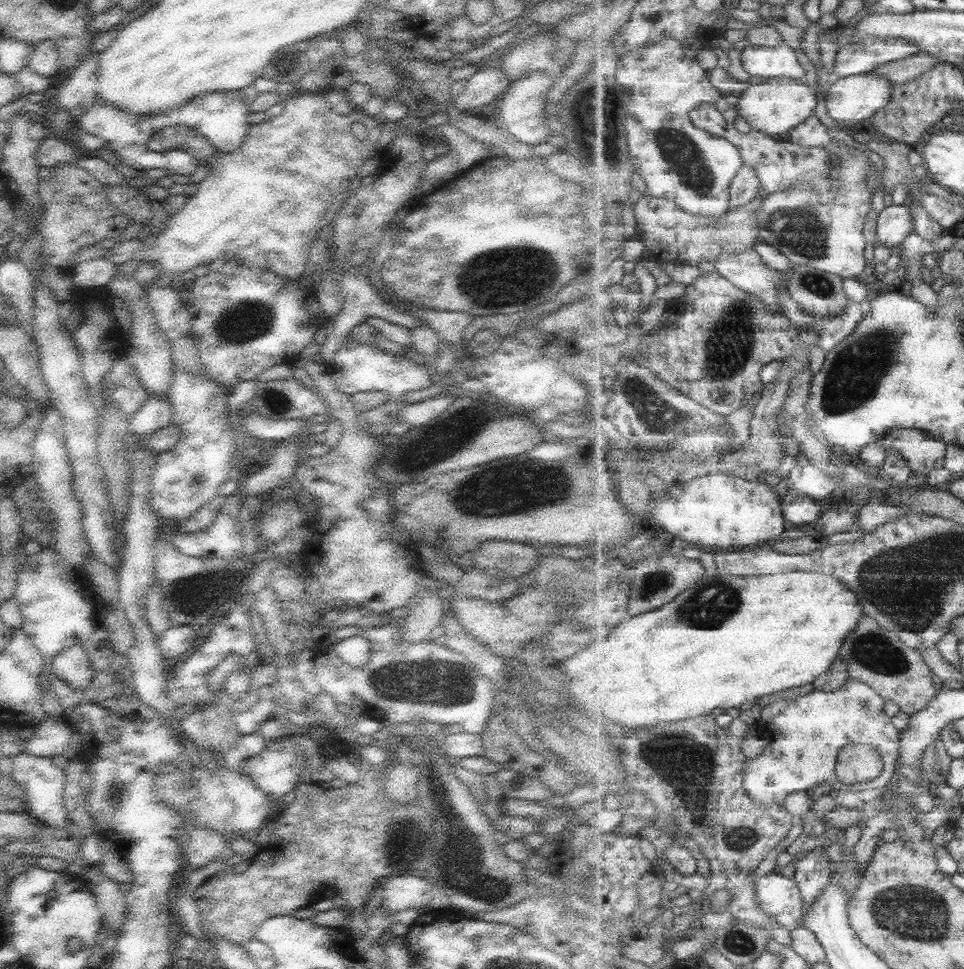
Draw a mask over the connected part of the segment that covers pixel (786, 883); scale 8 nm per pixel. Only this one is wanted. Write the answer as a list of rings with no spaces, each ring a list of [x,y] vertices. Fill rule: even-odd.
[[[773,872],[756,881],[761,910],[776,918],[780,926],[793,931],[804,920],[803,898],[796,880]]]

